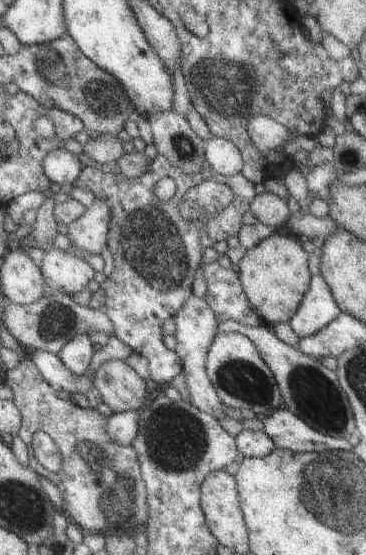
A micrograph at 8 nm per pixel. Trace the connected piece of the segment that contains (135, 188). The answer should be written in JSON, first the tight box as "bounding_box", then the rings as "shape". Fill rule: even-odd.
{"bounding_box":[72,154,254,387],"shape":[[[160,154],[150,161],[149,168],[138,177],[129,178],[120,172],[102,171],[82,165],[80,173],[72,185],[90,191],[109,205],[107,247],[113,256],[110,275],[90,294],[88,307],[102,312],[113,327],[114,337],[148,359],[149,378],[158,387],[168,384],[183,370],[176,351],[168,350],[162,344],[161,323],[172,318],[176,310],[191,293],[194,271],[201,265],[203,249],[212,248],[216,241],[234,236],[242,225],[241,219],[252,201],[254,186],[238,172],[225,176],[212,169],[200,170],[195,174],[185,174]],[[170,177],[175,181],[175,191],[170,199],[158,200],[152,194],[152,187],[159,179]],[[203,182],[225,183],[232,191],[231,202],[221,208],[214,217],[204,215],[202,222],[190,225],[182,219],[178,202],[185,191]]]}

